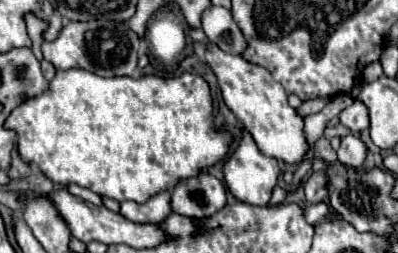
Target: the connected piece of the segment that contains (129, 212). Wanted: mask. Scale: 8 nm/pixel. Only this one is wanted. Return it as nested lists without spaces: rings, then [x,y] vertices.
[[[162,191],[152,195],[146,203],[134,203],[134,201],[122,201],[120,203],[120,215],[134,221],[134,223],[160,223],[170,213],[170,193]]]

